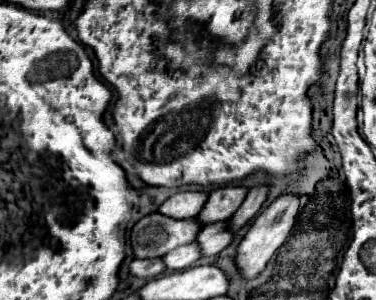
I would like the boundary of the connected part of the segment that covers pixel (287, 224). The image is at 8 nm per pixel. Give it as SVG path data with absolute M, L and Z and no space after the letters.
M283 194L279 196L267 210L263 210L263 214L259 214L255 218L255 222L251 224L251 228L247 230L247 234L243 236L243 240L237 246L237 256L235 256L235 264L239 268L239 274L243 280L253 280L257 278L267 262L271 260L271 256L283 246L283 242L287 240L293 224L295 224L295 216L299 212L299 200L297 194Z

